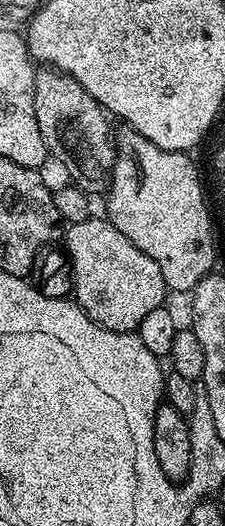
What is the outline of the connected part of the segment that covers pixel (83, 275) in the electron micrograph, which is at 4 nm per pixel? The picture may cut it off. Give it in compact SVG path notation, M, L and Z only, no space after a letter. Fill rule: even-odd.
M96 219L67 225L62 236L68 261L72 263L74 299L90 319L98 322L98 326L135 333L142 318L165 303L162 270L158 270L158 262L142 254L142 250L138 250L122 230L109 224L107 219Z

